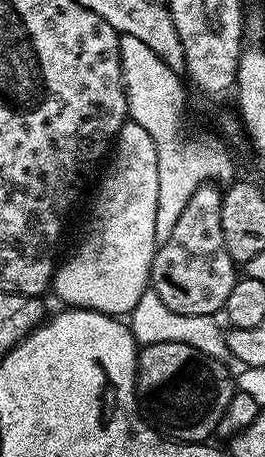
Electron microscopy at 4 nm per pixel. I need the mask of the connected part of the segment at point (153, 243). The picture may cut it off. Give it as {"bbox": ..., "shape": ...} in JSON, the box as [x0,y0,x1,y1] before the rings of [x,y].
{"bbox":[51,121,159,317],"shape":[[[126,121],[119,129],[108,163],[93,199],[89,236],[66,263],[64,260],[54,270],[51,291],[70,308],[125,317],[147,293],[149,270],[159,246],[159,220],[155,217],[159,201],[159,161],[151,133],[143,125]]]}

